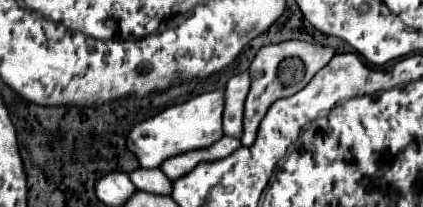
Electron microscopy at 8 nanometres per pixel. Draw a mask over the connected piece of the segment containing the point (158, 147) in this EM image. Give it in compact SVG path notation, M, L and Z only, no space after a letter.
M223 90L195 96L183 104L169 106L143 122L137 122L127 134L127 148L137 156L143 168L159 168L159 164L171 156L195 148L207 148L209 144L217 142L223 136L221 114L223 114Z

